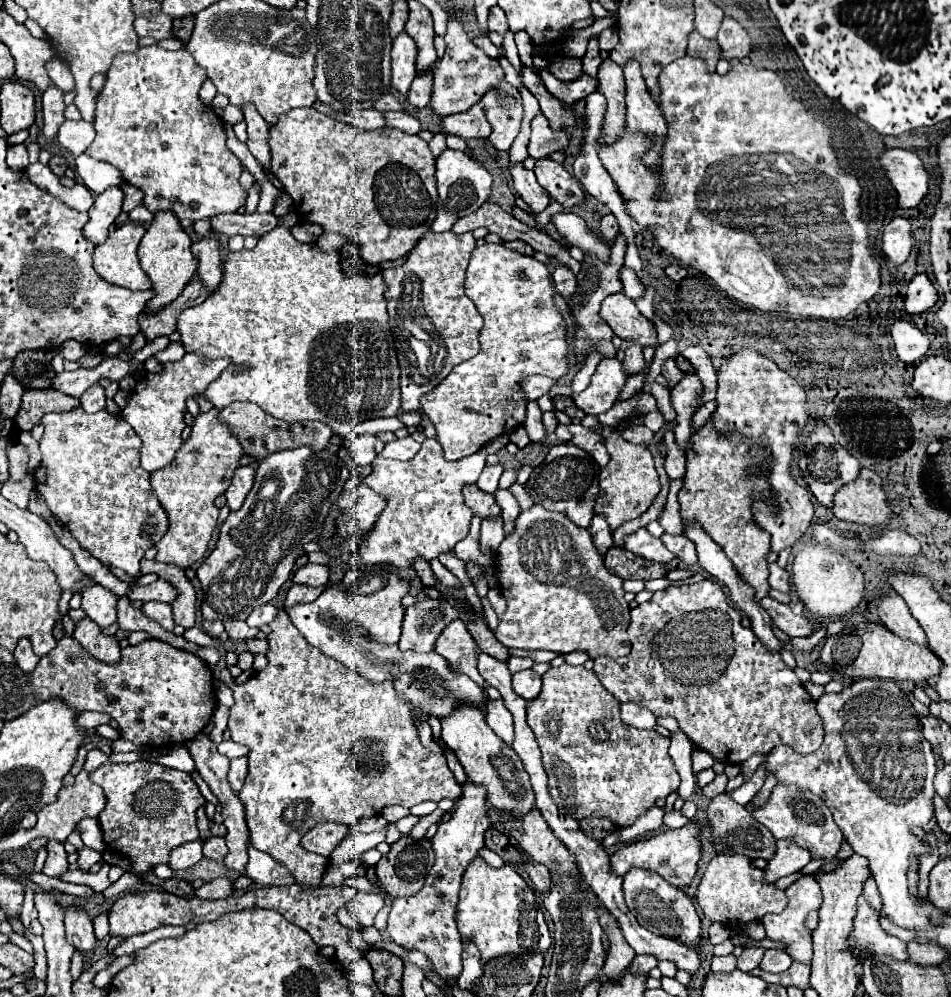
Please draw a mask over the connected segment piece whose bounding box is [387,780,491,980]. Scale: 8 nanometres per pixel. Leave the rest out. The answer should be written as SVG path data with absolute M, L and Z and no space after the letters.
M467 780L463 784L463 796L455 802L451 818L439 824L437 828L437 834L433 838L435 864L425 878L423 890L411 898L395 898L391 906L389 924L387 924L389 938L399 946L415 948L427 954L433 964L433 970L437 970L443 980L457 978L461 974L463 942L455 920L457 900L459 900L463 872L469 866L469 862L477 856L477 852L483 848L485 832L491 828L487 810L489 806L487 806L485 788L481 784L473 784Z

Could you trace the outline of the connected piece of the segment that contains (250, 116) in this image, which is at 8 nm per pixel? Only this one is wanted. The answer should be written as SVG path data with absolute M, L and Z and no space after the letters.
M243 108L247 122L247 148L257 158L259 166L271 170L271 152L269 152L269 128L265 120L255 112L255 108Z

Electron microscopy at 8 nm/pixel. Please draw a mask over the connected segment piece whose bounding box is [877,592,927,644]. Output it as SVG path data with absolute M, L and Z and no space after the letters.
M889 592L879 596L877 602L877 614L881 618L881 622L891 628L891 632L895 632L901 638L913 640L917 644L927 644L927 636L923 632L923 628L919 628L917 620L911 616L907 604L903 604L901 596L893 596Z

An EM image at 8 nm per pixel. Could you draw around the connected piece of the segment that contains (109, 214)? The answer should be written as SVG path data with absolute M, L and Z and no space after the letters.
M119 186L107 188L103 194L95 198L95 204L89 210L89 222L85 226L85 236L95 244L101 244L103 238L109 234L109 226L121 212L123 192Z

